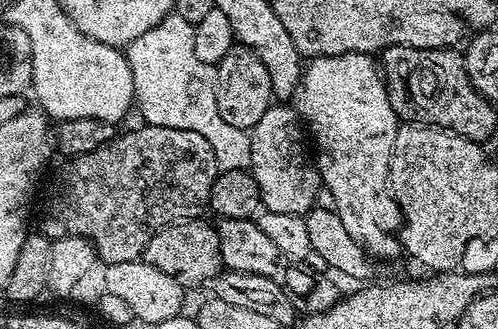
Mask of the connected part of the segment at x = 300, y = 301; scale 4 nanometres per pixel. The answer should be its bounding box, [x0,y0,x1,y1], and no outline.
[215,219,337,313]

